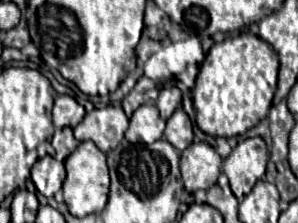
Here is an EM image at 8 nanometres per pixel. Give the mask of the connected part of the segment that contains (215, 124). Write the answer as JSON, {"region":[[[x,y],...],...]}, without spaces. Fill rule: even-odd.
{"region":[[[242,32],[214,44],[196,76],[196,124],[210,136],[240,136],[268,116],[278,80],[278,58],[262,38]]]}

